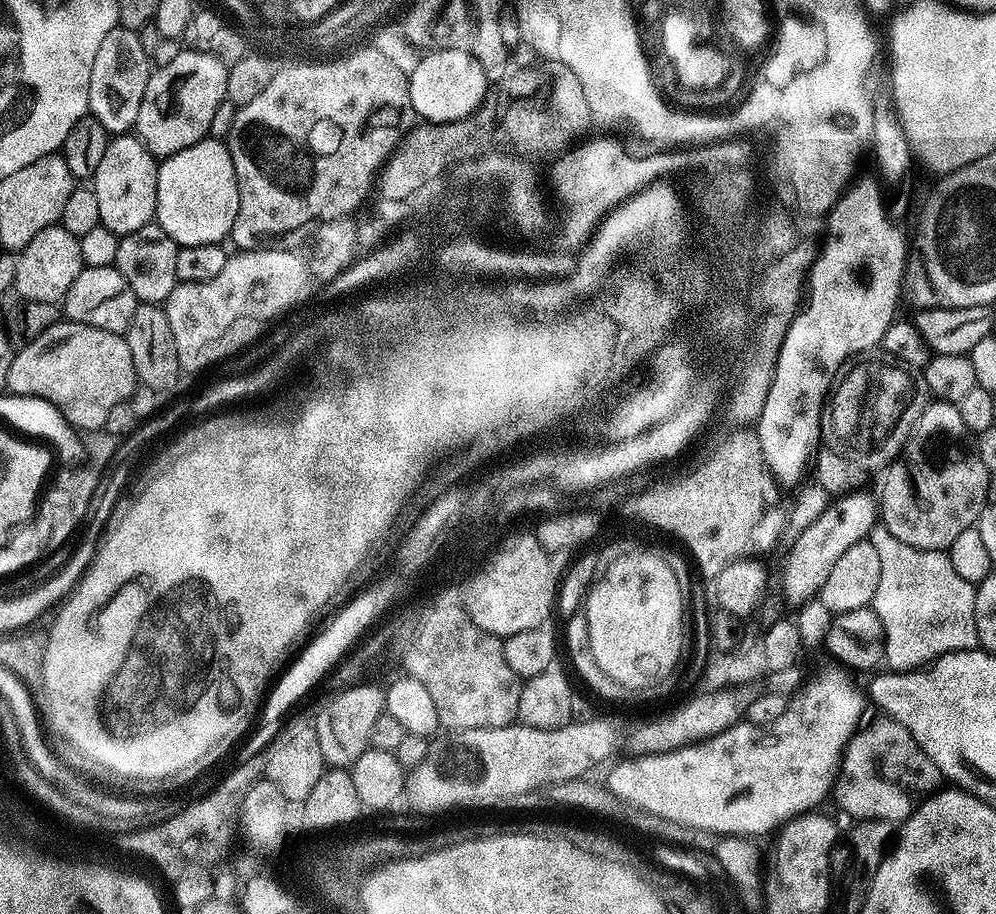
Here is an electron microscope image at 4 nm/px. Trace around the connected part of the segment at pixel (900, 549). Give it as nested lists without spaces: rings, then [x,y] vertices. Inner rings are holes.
[[[883,526],[870,533],[878,550],[880,577],[870,607],[882,618],[884,660],[894,672],[915,672],[939,656],[977,647],[974,618],[975,587],[950,566],[947,551],[927,552],[898,542]]]

